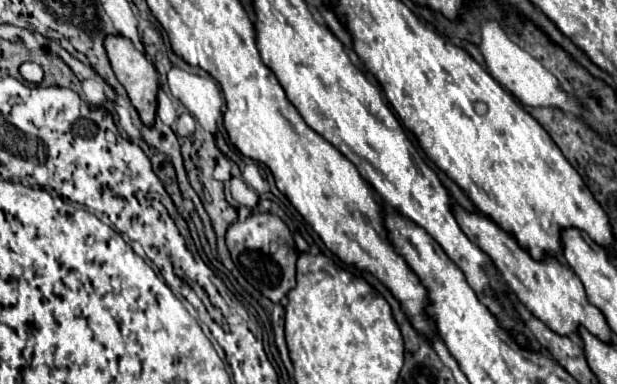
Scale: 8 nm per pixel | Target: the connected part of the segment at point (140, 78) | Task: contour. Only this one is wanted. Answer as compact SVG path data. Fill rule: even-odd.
M107 34L103 46L105 46L105 52L109 56L109 62L113 66L117 80L125 86L125 90L131 98L131 104L139 112L141 120L147 126L151 126L151 122L155 118L155 110L157 110L157 88L159 88L159 74L157 74L155 66L147 60L147 56L129 38L125 38L121 34Z

